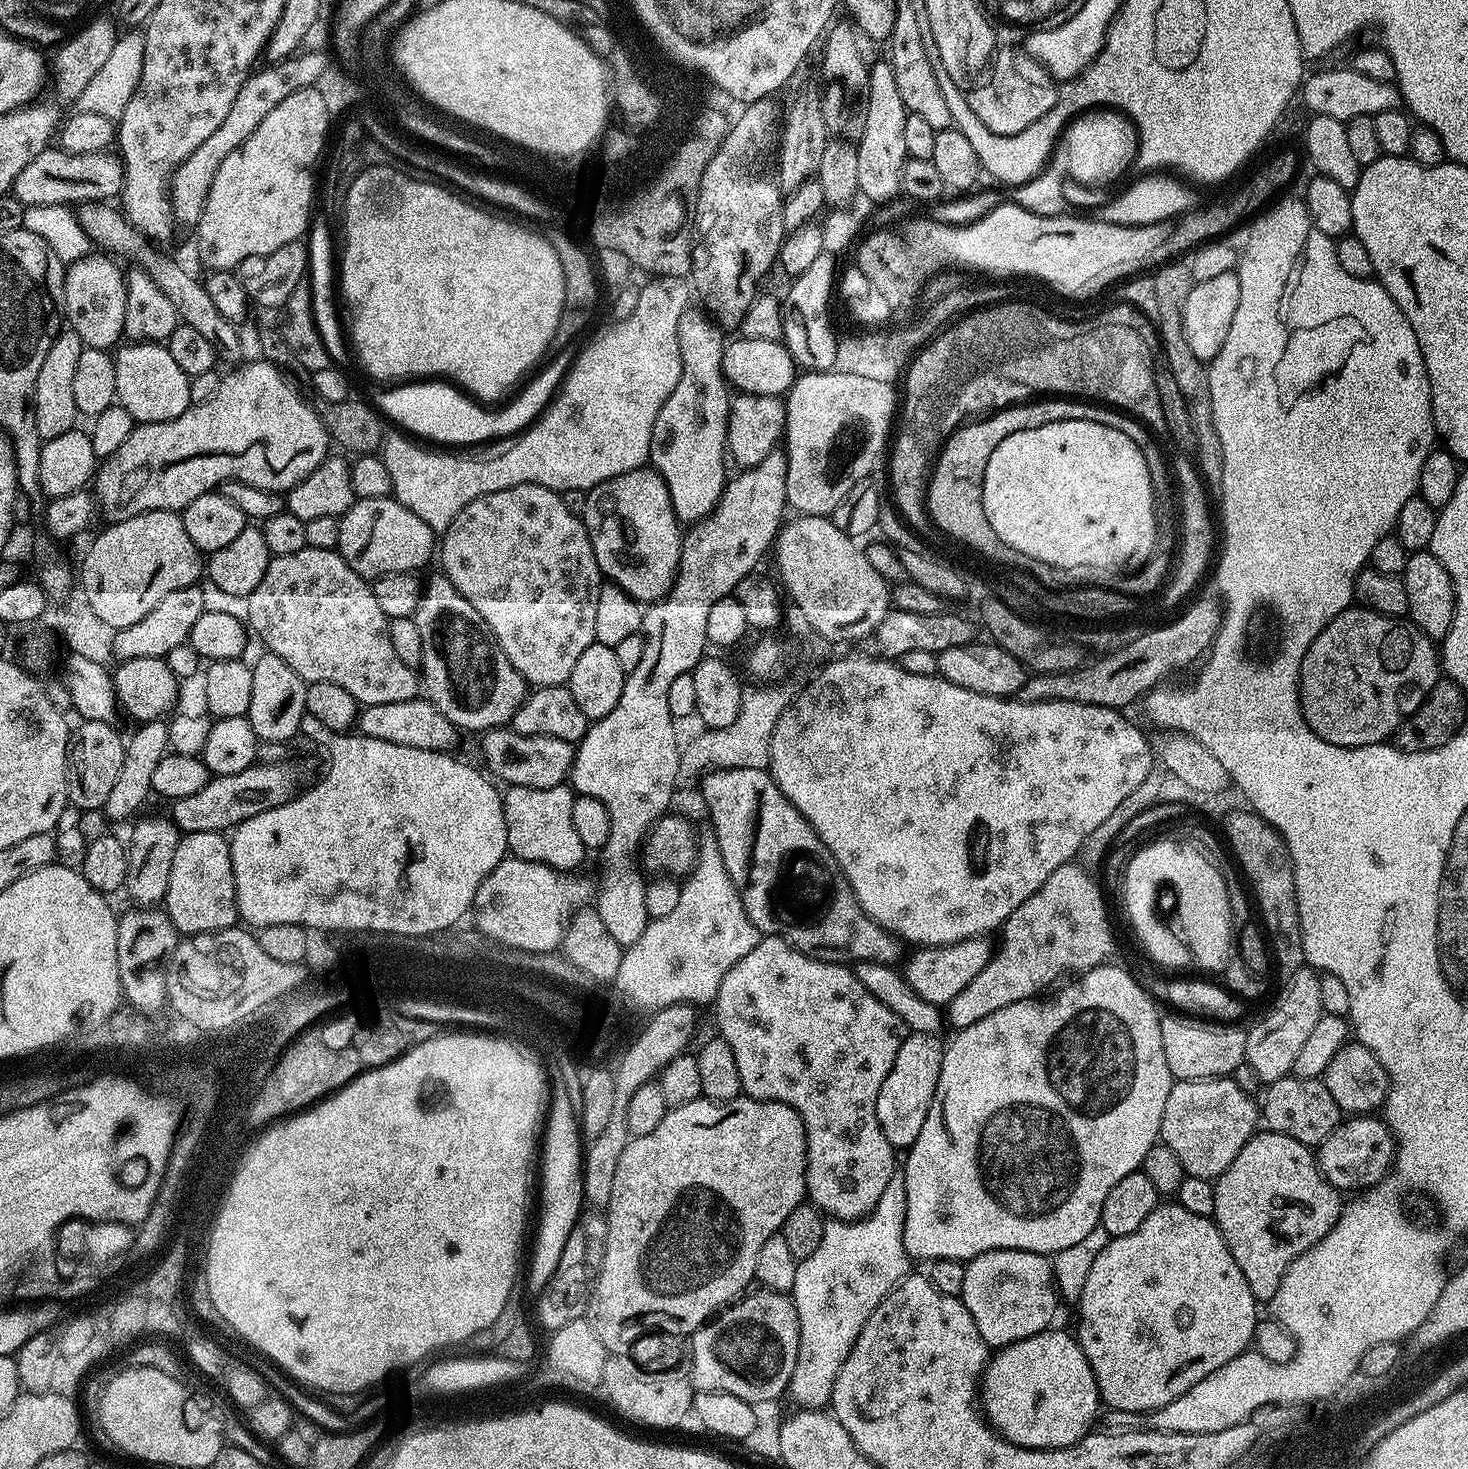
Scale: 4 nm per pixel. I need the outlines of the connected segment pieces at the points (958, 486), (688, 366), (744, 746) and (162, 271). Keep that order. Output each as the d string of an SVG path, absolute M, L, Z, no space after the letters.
M1032 398L961 424L941 448L928 481L926 507L931 523L937 524L950 539L971 548L976 556L983 551L995 556L1008 554L1008 548L1004 550L1004 544L992 536L992 528L984 524L986 512L980 512L980 501L984 499L986 462L990 462L990 454L994 454L994 450L998 450L998 442L1010 438L1010 434L1038 430L1038 426L1050 426L1050 422L1085 420L1087 416L1084 404L1082 412L1076 408L1076 398L1074 406L1072 398Z
M689 306L682 318L678 318L678 348L683 370L678 386L674 386L670 398L658 410L650 438L651 467L666 482L677 521L688 526L705 520L724 494L730 385L722 370L726 343L723 334L721 325L703 307Z
M752 686L756 688L747 687L744 691L743 698L742 698L742 707L739 710L739 714L737 718L735 718L733 725L728 726L726 728L718 728L718 729L705 729L701 731L701 735L692 739L688 744L687 742L683 745L680 754L679 760L679 776L680 780L684 782L692 782L696 779L699 779L706 771L720 771L722 769L762 769L766 770L769 764L769 756L770 756L770 738L773 737L774 727L777 726L778 718L782 716L788 706L791 704L792 701L792 694L791 691L788 692L784 688L784 686Z
M87 202L79 205L79 222L84 227L91 243L97 249L103 250L113 257L125 256L128 260L136 260L132 262L149 272L154 278L158 290L162 290L162 294L166 294L166 298L170 298L174 310L178 310L180 323L194 326L194 330L198 330L198 334L206 337L206 342L210 342L210 346L214 346L217 357L221 361L236 359L239 361L241 359L241 357L239 358L240 332L236 329L239 327L233 321L222 318L222 314L212 304L210 294L206 294L203 283L199 279L195 280L178 261L171 260L168 256L162 256L150 248L152 246L149 241L129 223L123 211L117 210L115 207L113 207L114 209L108 207L112 206L104 202Z

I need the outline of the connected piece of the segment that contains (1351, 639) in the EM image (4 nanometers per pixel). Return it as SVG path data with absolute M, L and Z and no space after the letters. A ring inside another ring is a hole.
M1349 606L1346 611L1338 614L1326 625L1322 630L1322 634L1318 634L1318 638L1314 638L1314 642L1310 642L1310 650L1306 650L1306 654L1302 658L1302 666L1300 667L1300 709L1306 718L1306 726L1310 726L1310 730L1314 734L1318 734L1318 738L1343 748L1365 748L1371 744L1385 743L1389 738L1395 737L1396 729L1405 723L1404 716L1408 716L1408 718L1415 717L1417 710L1424 704L1425 698L1431 694L1437 684L1441 683L1441 680L1442 660L1438 655L1437 645L1422 630L1418 630L1415 624L1404 618L1384 616L1380 612L1372 611L1371 608Z

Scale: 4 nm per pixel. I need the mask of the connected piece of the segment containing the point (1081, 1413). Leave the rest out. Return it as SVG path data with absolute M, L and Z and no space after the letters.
M1045 1330L1030 1338L1008 1344L989 1359L980 1382L979 1403L983 1415L1000 1435L1023 1448L1061 1448L1070 1446L1093 1431L1096 1411L1102 1408L1094 1374L1071 1331Z

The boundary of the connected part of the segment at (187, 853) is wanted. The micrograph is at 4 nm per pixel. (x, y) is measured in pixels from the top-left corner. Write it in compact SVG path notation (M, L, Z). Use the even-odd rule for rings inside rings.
M192 831L181 835L174 850L169 887L162 902L177 933L184 936L216 932L237 923L239 912L235 904L232 855L227 837L223 833Z

